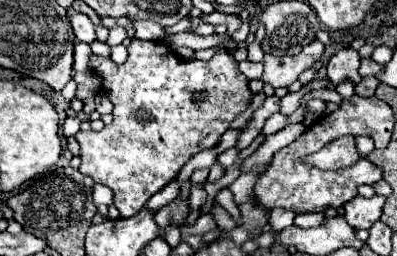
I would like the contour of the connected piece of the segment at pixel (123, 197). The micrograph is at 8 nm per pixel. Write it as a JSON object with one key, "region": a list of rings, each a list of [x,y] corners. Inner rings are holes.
{"region":[[[134,39],[128,53],[130,55],[124,65],[116,65],[110,59],[92,55],[90,67],[102,79],[102,87],[110,93],[114,103],[114,121],[102,131],[78,131],[76,135],[82,157],[80,173],[90,175],[96,183],[108,185],[114,191],[114,205],[122,217],[136,215],[156,191],[176,179],[178,171],[196,153],[214,149],[224,131],[228,131],[230,123],[252,103],[248,79],[240,73],[238,61],[232,57],[232,53],[224,49],[218,51],[210,61],[180,61],[162,41]],[[194,91],[206,91],[208,97],[202,103],[192,103]]]}

